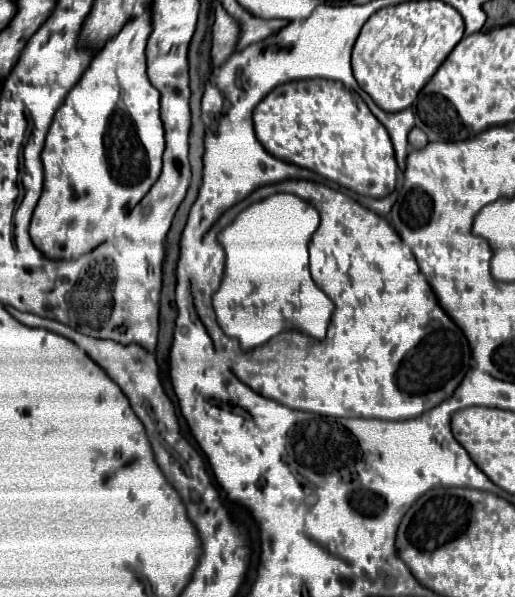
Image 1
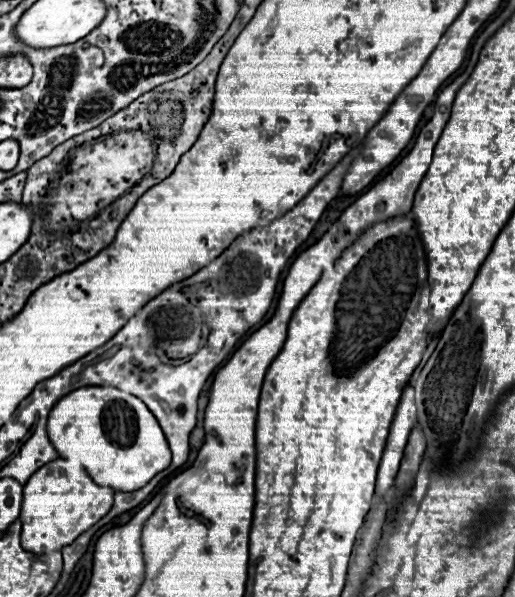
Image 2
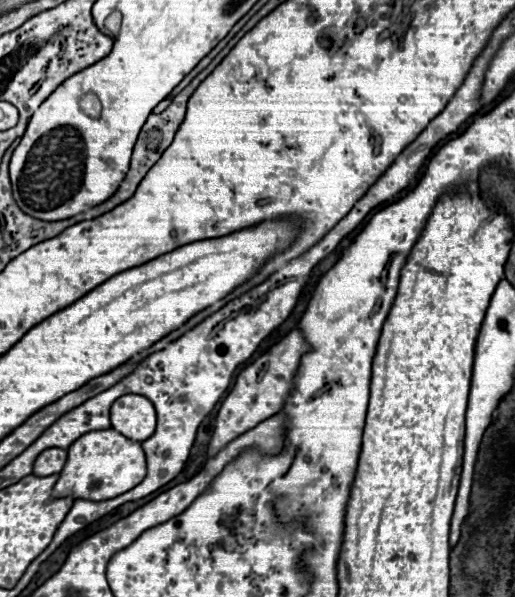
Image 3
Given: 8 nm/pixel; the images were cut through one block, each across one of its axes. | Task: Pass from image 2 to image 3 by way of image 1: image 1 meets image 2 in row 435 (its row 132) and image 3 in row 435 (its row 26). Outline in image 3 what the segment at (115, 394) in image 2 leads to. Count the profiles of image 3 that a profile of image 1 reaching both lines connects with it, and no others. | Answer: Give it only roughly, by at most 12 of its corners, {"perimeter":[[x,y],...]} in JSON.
{"perimeter":[[120,396],[110,408],[116,432],[148,440],[156,428],[152,402]]}

